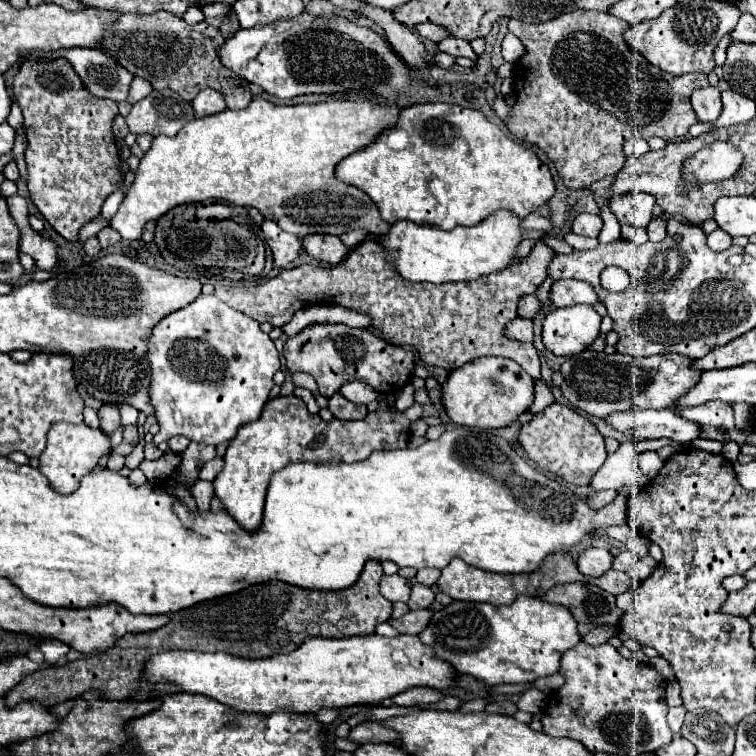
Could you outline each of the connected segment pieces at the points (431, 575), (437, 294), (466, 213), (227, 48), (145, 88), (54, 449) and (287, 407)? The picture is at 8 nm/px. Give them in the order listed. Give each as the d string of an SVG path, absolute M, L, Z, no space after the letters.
M422 568L422 570L418 570L416 580L420 584L424 584L424 586L434 586L438 576L440 576L440 570L436 570L436 568Z
M366 238L336 266L324 268L304 264L292 270L282 270L278 276L252 288L216 286L216 296L256 322L270 322L272 326L284 326L300 308L312 304L338 304L368 314L376 334L396 346L414 348L424 364L450 372L480 356L502 356L512 358L538 380L540 360L536 348L532 344L508 340L504 336L504 326L516 318L520 296L534 294L546 280L546 268L552 256L554 252L546 244L536 242L528 258L518 260L500 272L480 280L436 286L430 282L410 282L398 276L386 262L380 244Z
M414 104L404 108L393 128L336 166L336 178L366 192L388 224L410 220L442 230L452 230L458 224L474 226L496 210L508 210L518 218L526 218L554 196L552 174L534 150L510 140L496 124L488 122L482 112L456 104Z
M302 12L290 20L238 30L218 48L218 54L226 68L284 100L300 94L334 94L346 90L370 90L390 98L410 82L404 62L388 50L376 32L340 16L324 18Z
M134 78L134 80L132 80L132 86L130 86L128 102L130 102L130 104L136 104L136 102L140 102L142 98L146 98L150 92L152 92L152 86L150 86L148 82L144 82L144 80L140 80L140 78Z
M56 422L48 432L48 444L46 450L40 456L40 472L48 476L54 490L60 494L72 494L80 480L92 472L94 466L98 466L98 460L108 454L112 448L110 436L104 434L100 428L90 428L84 422L82 424L68 424L68 422Z
M278 396L266 402L262 416L256 422L248 422L244 424L236 438L230 442L226 456L224 456L224 468L222 472L216 476L214 480L214 492L216 496L222 500L222 506L226 506L226 510L236 518L236 522L242 524L242 528L246 528L248 532L256 530L262 522L262 508L264 508L264 496L266 496L266 488L270 482L270 476L278 470L284 468L290 462L358 462L370 456L372 450L394 450L394 448L404 448L408 444L408 432L410 432L410 424L414 420L422 417L423 406L414 404L404 412L398 412L394 406L386 404L384 398L378 398L378 410L376 412L368 412L366 420L358 420L358 422L350 422L350 420L330 420L324 422L320 416L312 416L306 408L306 404L296 398L296 396Z

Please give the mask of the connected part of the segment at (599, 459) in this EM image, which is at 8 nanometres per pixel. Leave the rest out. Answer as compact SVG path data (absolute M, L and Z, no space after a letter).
M556 402L544 408L540 414L534 414L534 418L520 428L518 442L526 456L538 466L538 470L550 472L576 486L590 484L592 476L606 460L604 438L596 426L570 406Z

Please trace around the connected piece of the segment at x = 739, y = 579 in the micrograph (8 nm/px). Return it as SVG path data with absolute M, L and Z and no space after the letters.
M728 576L728 578L724 580L724 588L726 588L728 592L736 592L736 590L740 590L740 588L746 588L746 584L748 584L748 580L746 580L744 576Z

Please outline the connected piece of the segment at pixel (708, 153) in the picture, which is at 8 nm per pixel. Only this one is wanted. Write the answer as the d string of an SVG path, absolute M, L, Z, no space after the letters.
M714 142L690 156L682 166L682 178L688 186L728 180L742 166L744 154L730 142Z

